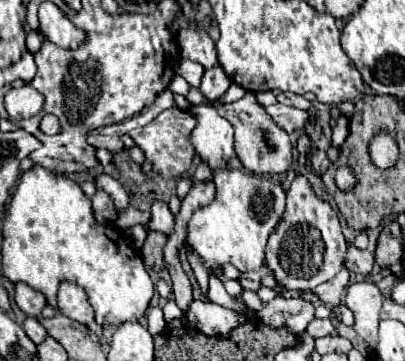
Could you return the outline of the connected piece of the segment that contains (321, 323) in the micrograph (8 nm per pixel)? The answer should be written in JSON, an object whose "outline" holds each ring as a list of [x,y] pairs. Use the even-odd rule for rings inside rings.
{"outline":[[[313,319],[313,321],[309,323],[309,327],[307,327],[307,333],[317,339],[317,337],[333,335],[333,333],[335,333],[335,327],[333,327],[333,323],[331,323],[329,319]]]}

